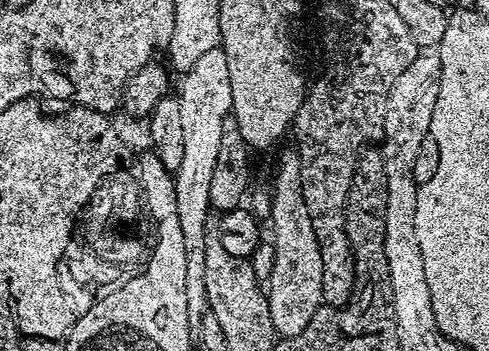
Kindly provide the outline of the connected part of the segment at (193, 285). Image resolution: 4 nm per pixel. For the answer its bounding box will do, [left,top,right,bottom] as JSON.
[175,47,233,302]

